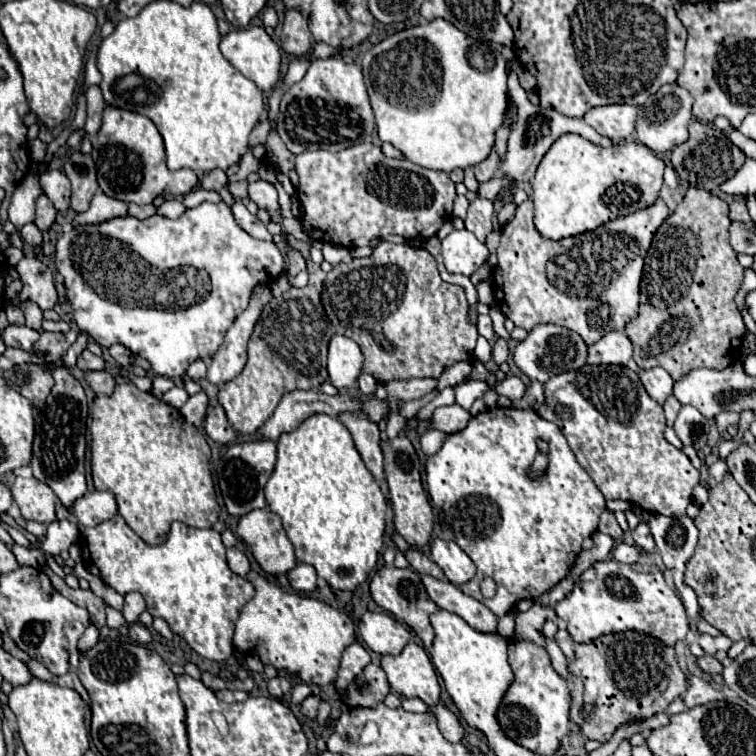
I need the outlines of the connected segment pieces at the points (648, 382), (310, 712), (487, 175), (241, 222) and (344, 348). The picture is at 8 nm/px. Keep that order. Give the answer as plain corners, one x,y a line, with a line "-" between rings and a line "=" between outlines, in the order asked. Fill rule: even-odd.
655,367
655,369
649,369
649,371
639,371
641,375
641,381
649,393
651,399
655,399
659,405
663,405
671,395
673,395
673,379
671,375
661,369
661,367
=
309,695
309,697
301,703
301,713
305,715
305,719
315,719
317,713
319,713
319,705
321,705
321,697
=
493,151
485,161
481,161
479,165
473,167
473,169
475,169
475,177
477,177
477,181
479,181
479,183
489,181
489,179
497,173
497,165
499,165
499,157
497,157
497,153
=
235,203
235,205
231,207
231,211
233,211
233,215
235,215
237,225
239,225
241,229
245,229
251,237
263,239
263,241
271,241
271,233
267,231
267,227
265,227
255,215
251,215
243,203
=
333,335
329,341
329,357
327,357
327,371
329,371
329,383
337,389
351,387
363,365
363,353
359,345
341,335

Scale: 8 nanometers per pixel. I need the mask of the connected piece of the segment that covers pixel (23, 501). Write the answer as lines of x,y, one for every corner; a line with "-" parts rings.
17,477
15,485
11,487
13,499
21,509
23,519
27,521
37,521
43,525
53,523
55,517
55,493
51,491
49,485
37,481
37,479
25,479

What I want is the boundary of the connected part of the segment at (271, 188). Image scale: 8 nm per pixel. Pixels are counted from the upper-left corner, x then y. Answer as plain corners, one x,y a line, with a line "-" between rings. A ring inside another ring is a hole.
255,181
255,183
249,183
249,199
255,201
259,205
259,209
265,209
269,211
271,215
273,213
279,213
279,203
277,203
277,189
275,185
271,185
269,181

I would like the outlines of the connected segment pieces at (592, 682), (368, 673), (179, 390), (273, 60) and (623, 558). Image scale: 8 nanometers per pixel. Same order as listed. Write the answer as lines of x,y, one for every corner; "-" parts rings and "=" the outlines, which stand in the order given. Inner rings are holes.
609,633
591,643
575,645
575,671
583,687
571,687
571,719
595,741
607,743
613,733
633,719
649,719
689,689
687,673
679,667
675,647
647,637
647,633
=
367,665
361,675
355,677
349,687
343,691
335,691
335,697
341,705
347,707
361,707
361,709
375,709
389,693
389,683
379,665
=
173,387
171,391
167,391
165,395
163,395
163,401
167,403
167,405
171,405
171,407
181,407
185,401
187,401
187,391
183,389
183,387
=
247,27
247,29
233,29
227,35
221,37
221,53
225,59
241,71
247,79
251,79
261,91
269,91
279,81
279,65
281,65
281,53
277,43
265,33
263,27
=
619,543
619,545
615,547
615,551
613,551
613,557
615,557
615,561
619,561
619,563
631,565
631,563
637,563
637,561
639,561
639,549
637,549
635,545

